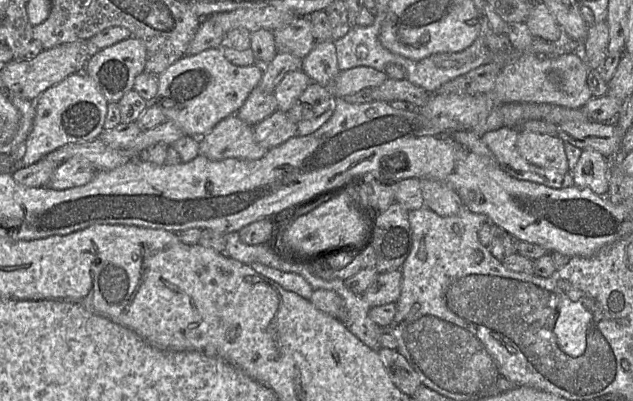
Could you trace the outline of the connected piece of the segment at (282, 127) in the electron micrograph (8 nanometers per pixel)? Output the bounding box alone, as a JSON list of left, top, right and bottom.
[253,111,297,149]

